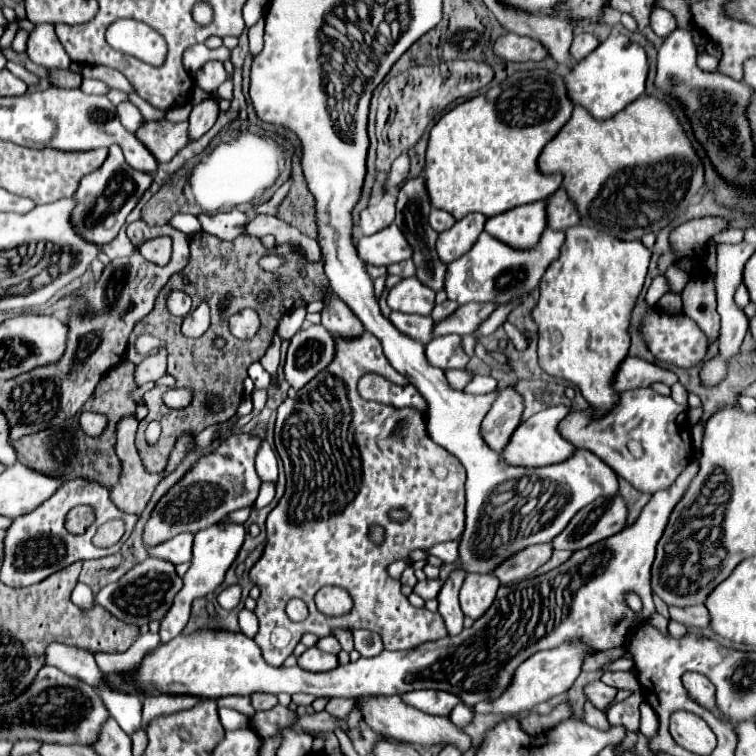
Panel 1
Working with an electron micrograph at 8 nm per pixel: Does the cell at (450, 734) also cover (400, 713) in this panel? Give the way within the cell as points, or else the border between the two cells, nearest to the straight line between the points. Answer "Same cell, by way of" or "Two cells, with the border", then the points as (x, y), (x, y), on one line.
Same cell, by way of (425, 724)

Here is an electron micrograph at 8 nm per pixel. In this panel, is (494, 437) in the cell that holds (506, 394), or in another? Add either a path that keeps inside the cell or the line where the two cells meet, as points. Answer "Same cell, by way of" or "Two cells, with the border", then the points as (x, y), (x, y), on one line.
Same cell, by way of (496, 416)

